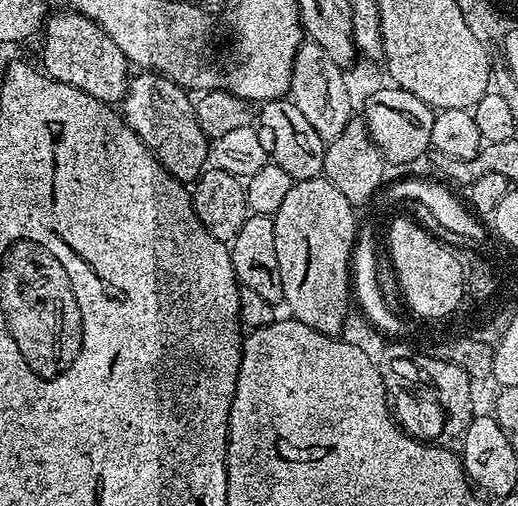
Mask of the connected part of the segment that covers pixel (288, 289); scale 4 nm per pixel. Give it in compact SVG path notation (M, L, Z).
M325 179L317 180L300 180L292 183L285 202L281 202L281 210L275 212L275 233L277 234L277 266L281 266L281 286L283 287L283 298L286 307L291 307L290 315L296 320L305 322L305 326L313 326L313 330L317 330L326 336L338 337L339 332L343 328L343 323L347 320L347 303L351 304L353 300L352 293L352 274L351 274L351 256L352 248L355 247L357 223L355 224L356 209L345 198L345 194L341 194L341 190L337 190L330 182Z

